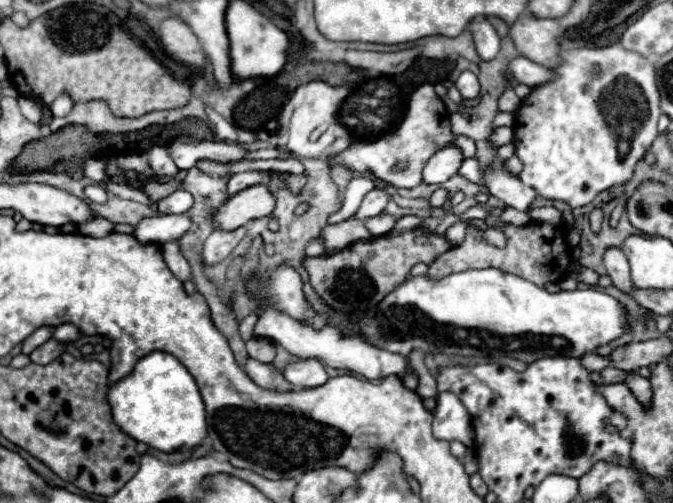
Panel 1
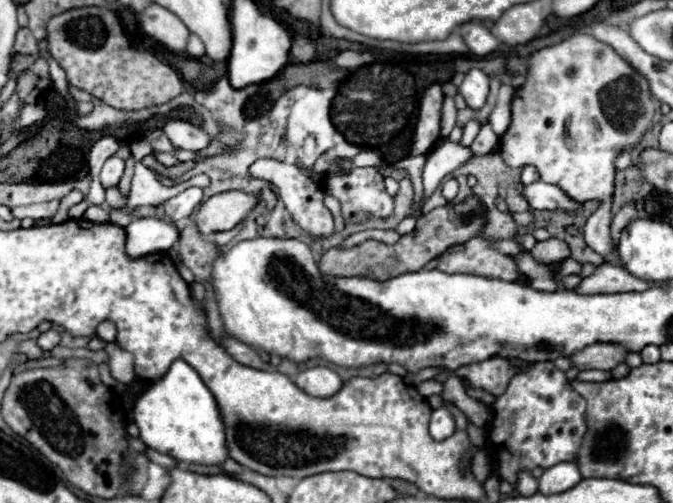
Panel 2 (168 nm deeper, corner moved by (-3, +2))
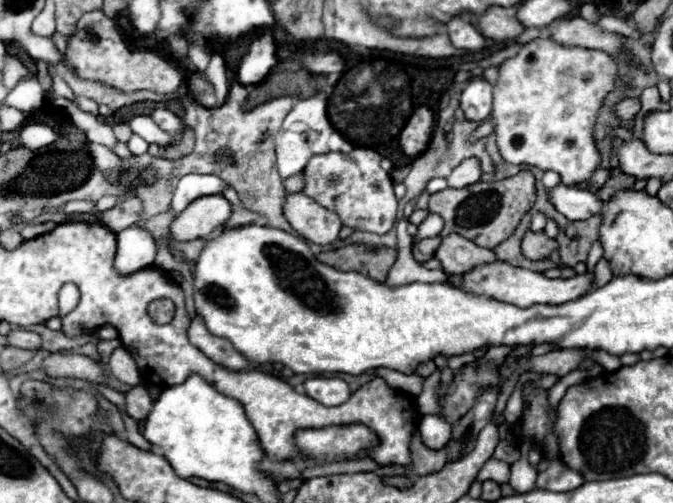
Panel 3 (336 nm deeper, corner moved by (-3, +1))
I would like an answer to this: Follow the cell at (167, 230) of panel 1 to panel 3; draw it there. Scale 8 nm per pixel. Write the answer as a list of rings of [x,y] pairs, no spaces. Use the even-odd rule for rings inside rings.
[[[129,226],[115,234],[117,252],[115,252],[115,270],[121,276],[129,276],[143,268],[153,266],[157,246],[153,236],[141,226]]]

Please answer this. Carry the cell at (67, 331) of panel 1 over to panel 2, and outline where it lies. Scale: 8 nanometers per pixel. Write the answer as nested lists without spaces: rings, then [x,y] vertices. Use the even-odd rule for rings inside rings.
[[[49,329],[47,333],[43,333],[43,335],[37,337],[37,343],[39,343],[39,347],[41,347],[43,351],[51,351],[51,349],[59,343],[59,339],[61,339],[59,331],[57,331],[57,329]]]

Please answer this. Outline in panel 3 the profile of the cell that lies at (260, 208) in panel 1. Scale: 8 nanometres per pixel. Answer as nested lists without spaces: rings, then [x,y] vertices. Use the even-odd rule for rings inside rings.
[[[215,194],[203,196],[191,202],[183,212],[175,216],[171,222],[171,238],[173,240],[195,240],[205,238],[217,226],[223,226],[231,214],[231,204]]]

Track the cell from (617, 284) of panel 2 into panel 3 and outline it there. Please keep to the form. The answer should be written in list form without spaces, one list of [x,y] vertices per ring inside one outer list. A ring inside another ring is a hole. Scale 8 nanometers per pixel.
[[[491,262],[491,264],[479,264],[471,270],[467,270],[463,274],[463,282],[461,282],[461,290],[467,292],[467,294],[479,294],[479,296],[489,296],[489,298],[495,298],[495,300],[501,300],[501,302],[507,302],[507,304],[513,304],[513,306],[519,306],[519,308],[529,308],[529,306],[535,306],[535,304],[565,304],[569,300],[577,300],[581,294],[587,292],[589,284],[593,280],[593,274],[583,274],[583,276],[573,276],[573,278],[557,278],[557,280],[551,280],[551,278],[545,278],[543,274],[537,274],[537,272],[531,272],[531,270],[525,270],[525,268],[517,268],[517,266],[511,266],[507,262]]]

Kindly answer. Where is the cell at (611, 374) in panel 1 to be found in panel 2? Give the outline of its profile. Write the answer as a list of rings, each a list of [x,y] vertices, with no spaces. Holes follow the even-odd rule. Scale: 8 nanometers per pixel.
[[[589,369],[589,371],[581,371],[577,379],[581,379],[581,381],[609,381],[611,373],[599,371],[599,369]]]

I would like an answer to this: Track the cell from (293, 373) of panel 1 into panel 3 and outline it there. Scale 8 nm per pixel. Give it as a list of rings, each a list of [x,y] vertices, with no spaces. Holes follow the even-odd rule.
[[[337,376],[307,378],[305,390],[307,390],[307,396],[311,396],[313,400],[317,400],[325,406],[339,406],[339,404],[347,402],[347,398],[351,396],[349,384]]]

